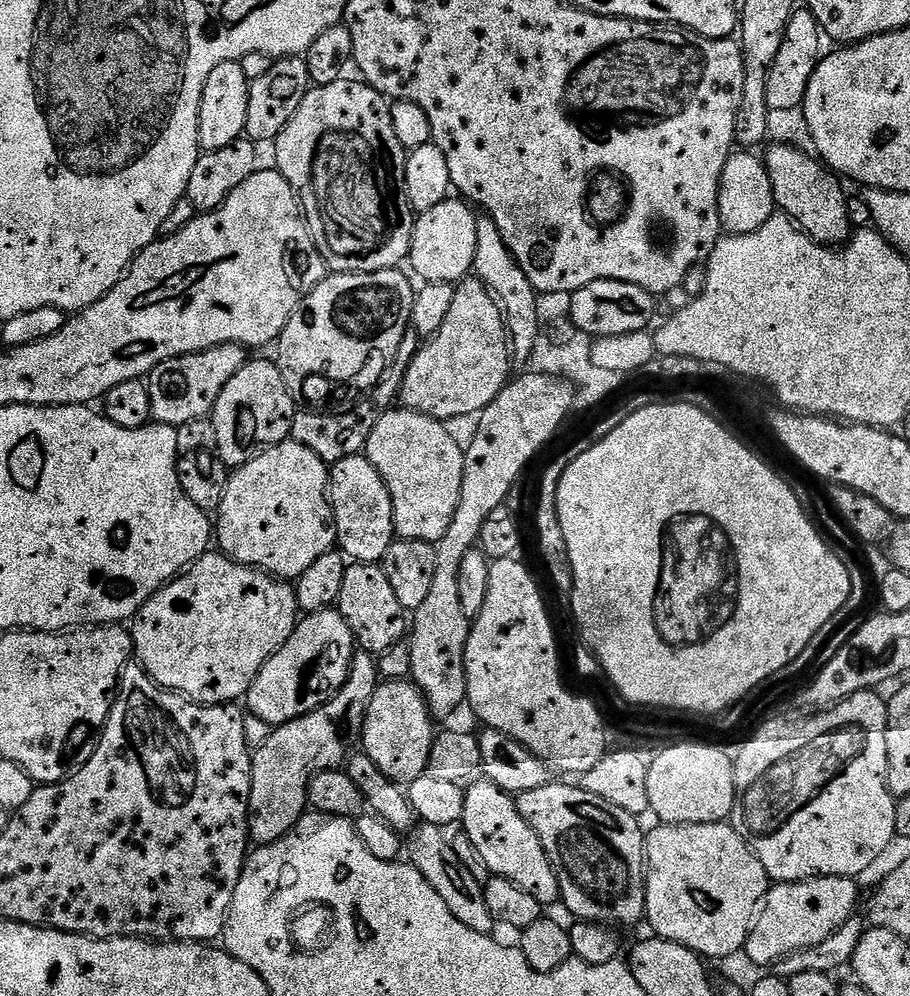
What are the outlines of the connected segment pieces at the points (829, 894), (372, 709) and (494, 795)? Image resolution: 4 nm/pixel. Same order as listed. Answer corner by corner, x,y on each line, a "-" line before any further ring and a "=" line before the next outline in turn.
815,876
812,880
799,880
797,884
778,884
773,883
769,887
767,896
762,901
762,907
759,909
758,915
753,923
752,929
748,932
748,941
744,943
742,949
743,955
748,955
748,960
752,964
757,964
758,967
764,968
767,966
775,965
777,960
782,959
784,956
788,956
791,952
797,952
803,948
814,948
818,942
826,942
826,938
830,938
830,934
834,934
839,930
842,925
852,917
857,911
856,899
859,898
860,892
856,889
857,881
850,876
=
411,679
384,680
377,684
374,698
370,698
370,706
364,716
362,750
372,759
374,766
378,766
382,774
386,774
386,778
390,778
395,784
401,786
410,785
428,771
430,750
438,735
437,729
432,729
432,724
434,725
434,717
428,710
428,704
420,693
420,689
412,683
=
487,778
467,785
464,797
466,806
462,821
463,835
468,836
470,842
474,842
474,847
482,854
492,875
514,882
514,886
530,894
530,898
534,898
541,906
557,903
560,900
557,869
552,867
546,850
538,834
534,834
530,822
522,818
515,799

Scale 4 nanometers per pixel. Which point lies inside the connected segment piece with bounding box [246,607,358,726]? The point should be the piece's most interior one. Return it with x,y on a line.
317,659

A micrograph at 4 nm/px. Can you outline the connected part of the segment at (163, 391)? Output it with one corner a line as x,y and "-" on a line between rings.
223,344
162,362
146,377
153,421
175,426
211,417
218,394
222,394
226,382
230,382
230,378
234,378
234,374
238,374
238,370
242,370
249,359
249,353
242,345

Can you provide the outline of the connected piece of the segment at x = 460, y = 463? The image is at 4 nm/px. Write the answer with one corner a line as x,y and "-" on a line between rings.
400,406
385,412
368,439
366,455
374,470
382,474
386,490
390,490
394,526
401,540
421,540
435,545
450,530
450,522
454,522
454,510
458,510
458,498
462,494
465,449
444,428
447,427
434,417

